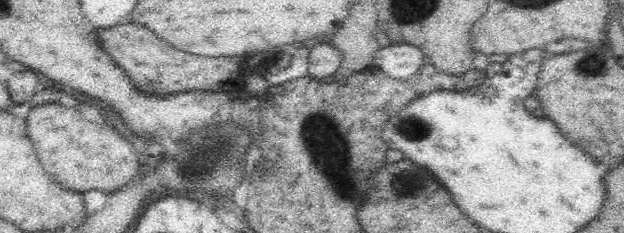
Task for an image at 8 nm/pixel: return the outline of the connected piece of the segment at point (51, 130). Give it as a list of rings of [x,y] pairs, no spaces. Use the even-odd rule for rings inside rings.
[[[47,103],[30,108],[26,120],[28,137],[47,175],[67,189],[98,189],[110,194],[141,173],[139,156],[130,141],[121,139],[107,125],[81,117],[79,111],[63,103]],[[81,139],[81,141],[79,141]]]

